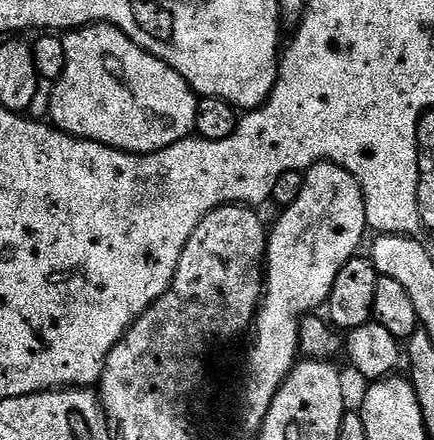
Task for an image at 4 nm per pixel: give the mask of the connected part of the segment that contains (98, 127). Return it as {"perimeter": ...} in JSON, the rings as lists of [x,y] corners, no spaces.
{"perimeter":[[[97,23],[86,27],[77,27],[69,30],[63,36],[64,43],[64,68],[52,88],[52,119],[59,130],[68,135],[74,135],[78,139],[92,139],[96,143],[104,143],[107,147],[117,147],[119,151],[131,151],[133,155],[149,155],[151,151],[161,151],[178,141],[189,138],[193,134],[196,125],[198,110],[198,96],[192,86],[186,82],[179,73],[169,69],[161,59],[155,59],[149,51],[144,51],[134,40],[129,39],[117,29],[106,23]]]}

